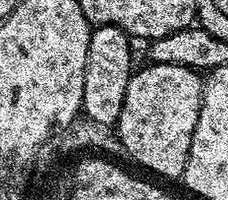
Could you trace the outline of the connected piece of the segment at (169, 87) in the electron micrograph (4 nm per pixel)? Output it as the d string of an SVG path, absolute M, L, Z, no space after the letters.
M154 63L147 67L141 72L140 69L133 71L126 86L126 102L118 125L120 140L142 167L153 172L153 177L165 176L179 181L186 170L194 126L198 126L204 82L201 73L194 68Z

